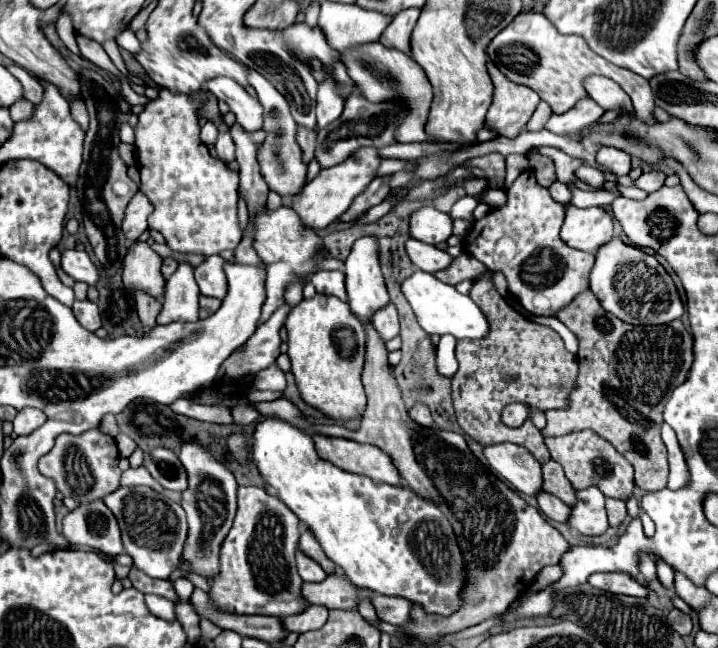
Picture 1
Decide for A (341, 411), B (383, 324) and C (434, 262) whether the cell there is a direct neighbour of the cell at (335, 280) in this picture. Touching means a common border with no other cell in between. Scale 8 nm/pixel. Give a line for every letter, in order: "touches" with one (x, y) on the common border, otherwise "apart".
A: touches (340, 299)
B: apart
C: apart

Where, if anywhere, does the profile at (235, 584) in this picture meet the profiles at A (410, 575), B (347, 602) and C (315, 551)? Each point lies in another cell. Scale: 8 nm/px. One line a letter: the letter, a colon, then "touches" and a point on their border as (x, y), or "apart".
A: touches (288, 508)
B: touches (304, 597)
C: touches (298, 537)

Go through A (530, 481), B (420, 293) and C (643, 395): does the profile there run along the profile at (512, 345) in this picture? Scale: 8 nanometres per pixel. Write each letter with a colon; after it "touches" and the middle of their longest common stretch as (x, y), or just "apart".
A: touches (519, 445)
B: touches (486, 318)
C: touches (571, 392)

